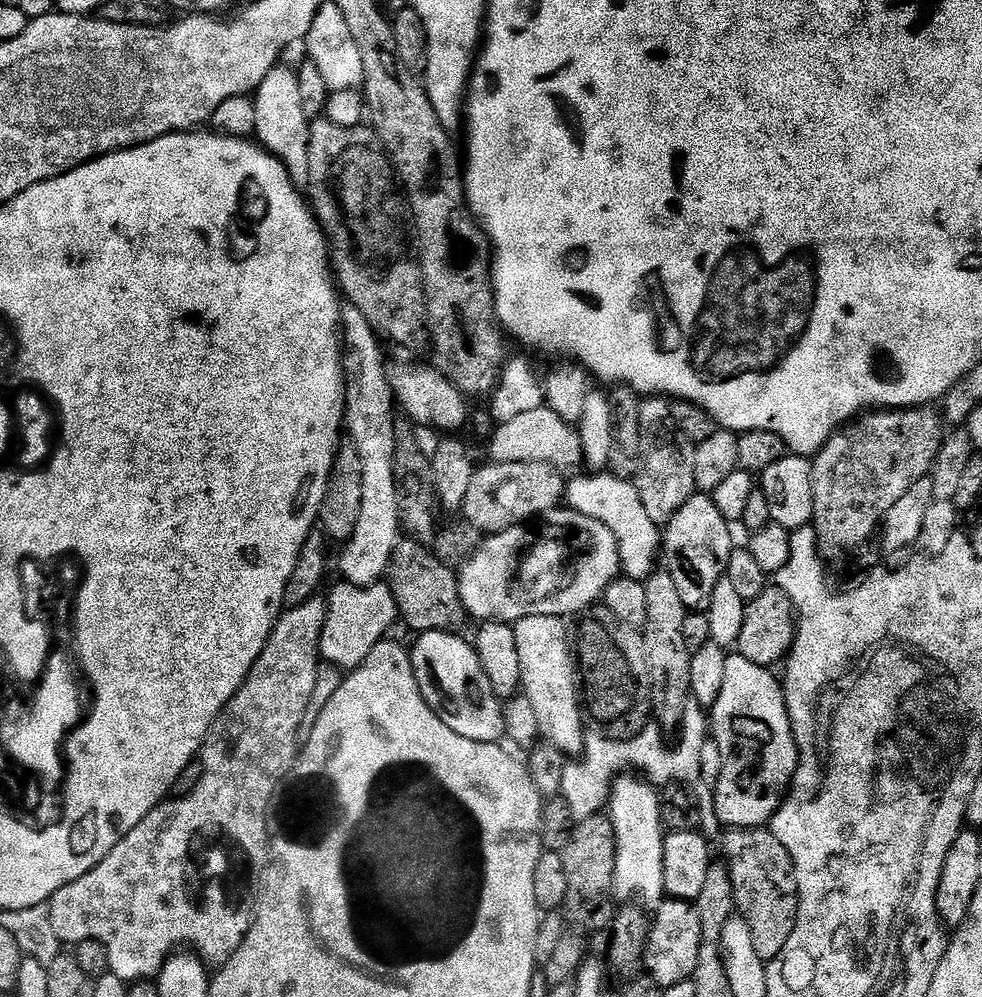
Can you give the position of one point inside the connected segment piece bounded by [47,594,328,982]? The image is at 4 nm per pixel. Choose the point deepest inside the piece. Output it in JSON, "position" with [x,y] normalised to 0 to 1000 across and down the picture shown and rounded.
{"position":[186,879]}

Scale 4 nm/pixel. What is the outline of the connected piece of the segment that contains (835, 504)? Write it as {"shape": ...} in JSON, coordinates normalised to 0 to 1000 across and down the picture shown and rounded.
{"shape":[[[949,407],[888,411],[860,425],[847,436],[827,461],[829,516],[826,529],[831,531],[835,557],[844,567],[857,565],[867,554],[874,553],[888,537],[891,539],[897,533],[900,517],[910,508],[910,504],[914,504],[914,499],[919,499],[931,483],[948,474],[962,436],[962,422]]]}

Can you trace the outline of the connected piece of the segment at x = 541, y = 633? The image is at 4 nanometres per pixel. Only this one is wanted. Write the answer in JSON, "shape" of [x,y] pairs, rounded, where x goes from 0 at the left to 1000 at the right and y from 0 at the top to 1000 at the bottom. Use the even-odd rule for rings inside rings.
{"shape":[[[545,618],[525,623],[523,629],[527,640],[527,661],[532,664],[532,694],[544,707],[550,737],[557,745],[568,748],[575,758],[587,760],[595,753],[597,718],[593,713],[593,694],[589,689],[589,671],[582,656],[580,634],[577,629],[574,631],[574,626],[575,623],[569,618]]]}

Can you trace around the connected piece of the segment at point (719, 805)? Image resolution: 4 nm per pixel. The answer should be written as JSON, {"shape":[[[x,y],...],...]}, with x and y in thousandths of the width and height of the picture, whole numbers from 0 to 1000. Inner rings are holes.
{"shape":[[[752,656],[742,657],[735,696],[723,711],[723,738],[735,752],[735,776],[727,787],[729,818],[742,831],[785,827],[786,817],[797,806],[815,763],[798,691],[786,676]]]}

